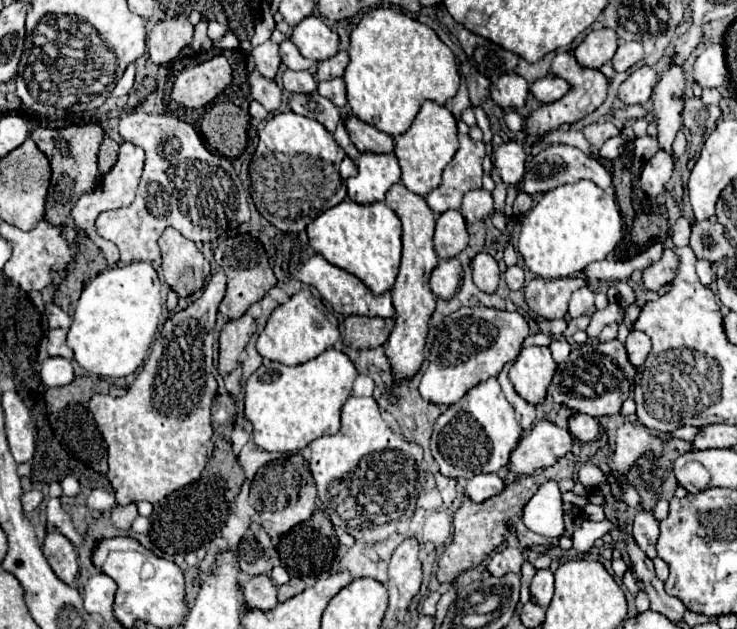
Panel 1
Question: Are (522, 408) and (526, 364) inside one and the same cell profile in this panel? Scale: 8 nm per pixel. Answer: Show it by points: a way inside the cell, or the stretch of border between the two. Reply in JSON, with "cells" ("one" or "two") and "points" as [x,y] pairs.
{"cells":"two","points":[[515,362],[513,367],[509,369],[509,379],[515,391],[525,401],[537,406]]}

